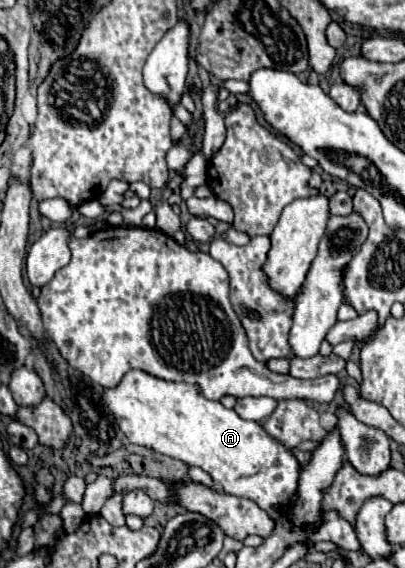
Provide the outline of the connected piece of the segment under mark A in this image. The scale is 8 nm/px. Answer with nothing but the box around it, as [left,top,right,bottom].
[105,371,301,519]

